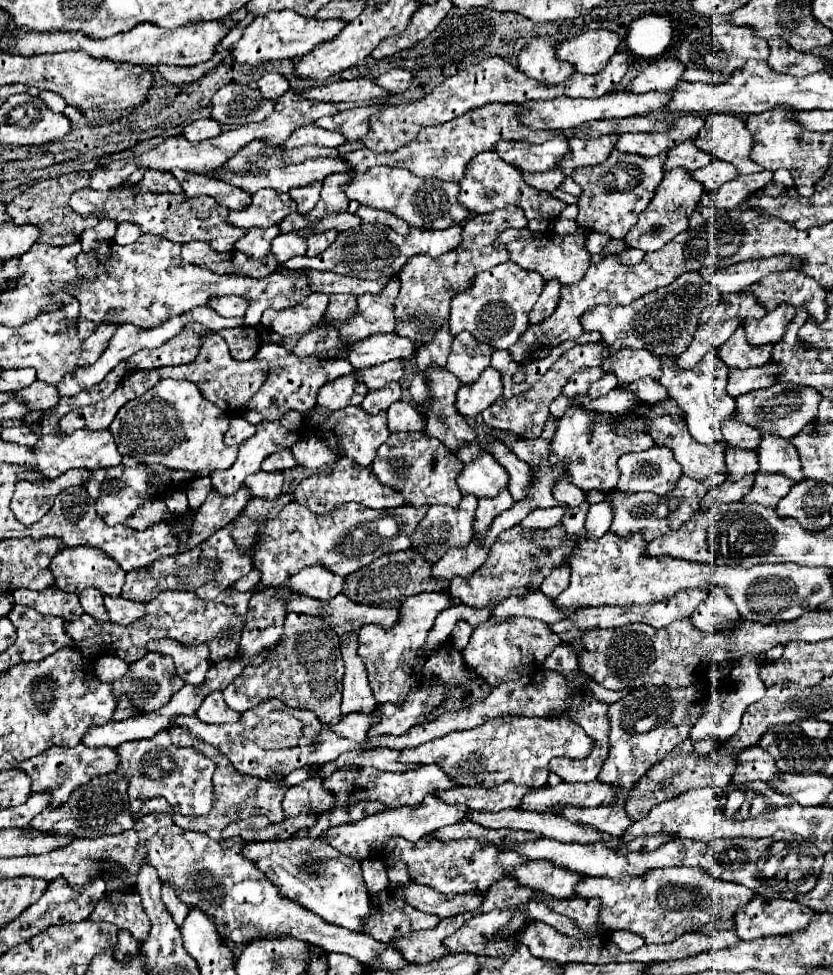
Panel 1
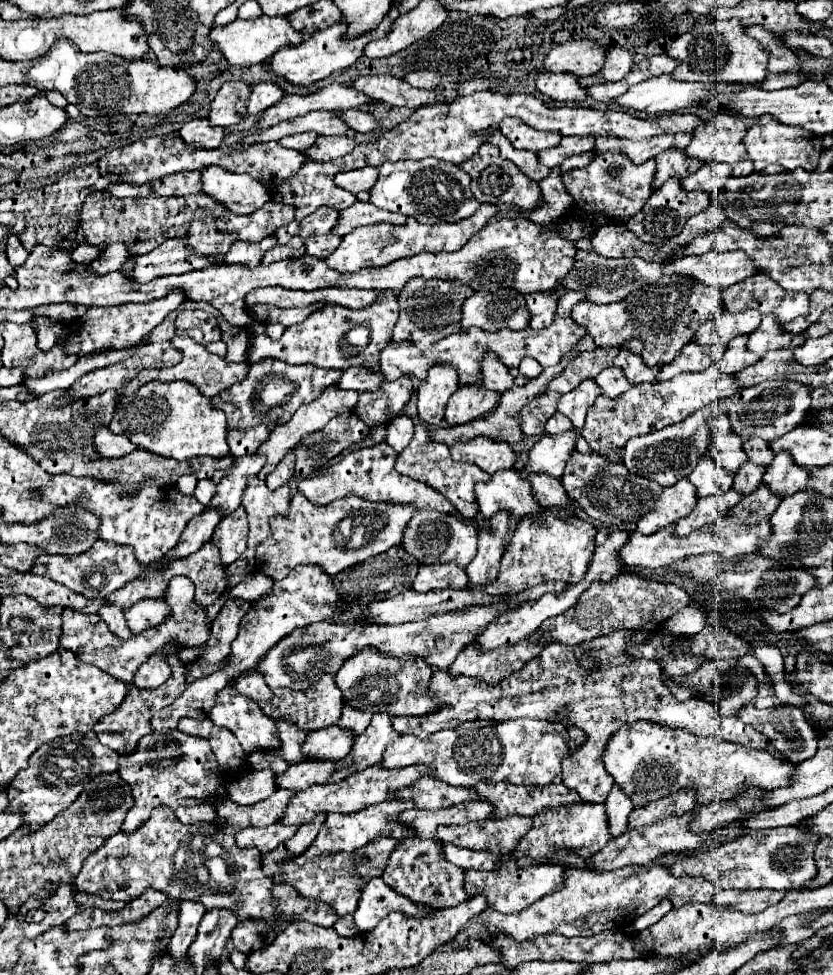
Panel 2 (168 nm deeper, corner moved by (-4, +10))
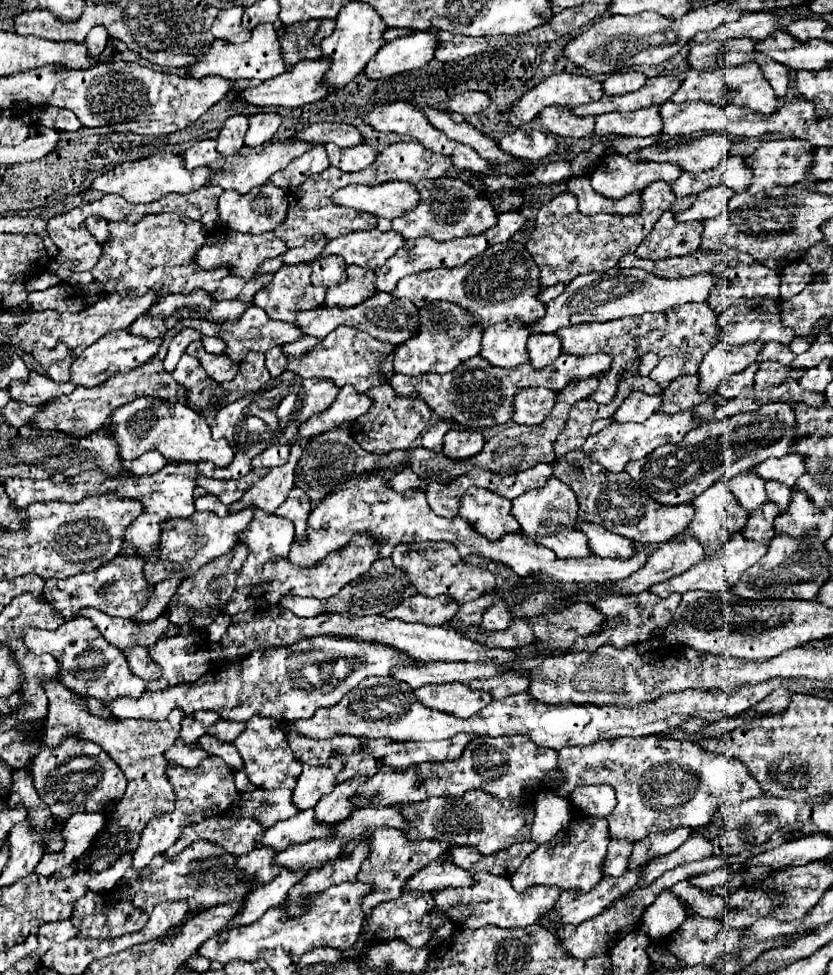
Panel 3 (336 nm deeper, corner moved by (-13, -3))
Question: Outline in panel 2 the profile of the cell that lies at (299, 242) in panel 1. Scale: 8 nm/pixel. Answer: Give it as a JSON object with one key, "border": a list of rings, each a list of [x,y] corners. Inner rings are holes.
{"border":[[[292,237],[292,239],[288,241],[288,245],[276,245],[274,249],[270,249],[270,251],[264,255],[262,263],[264,263],[264,265],[270,265],[270,263],[282,261],[282,259],[300,259],[304,253],[306,253],[306,251],[304,251],[304,241],[298,239],[298,237]]]}

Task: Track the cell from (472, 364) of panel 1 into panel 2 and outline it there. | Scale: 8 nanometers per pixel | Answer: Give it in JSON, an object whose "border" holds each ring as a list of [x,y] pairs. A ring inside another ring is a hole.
{"border":[[[486,355],[486,359],[482,361],[482,375],[484,375],[484,387],[490,391],[506,391],[510,387],[514,387],[514,377],[510,375],[510,371],[500,363],[500,359],[496,355]]]}

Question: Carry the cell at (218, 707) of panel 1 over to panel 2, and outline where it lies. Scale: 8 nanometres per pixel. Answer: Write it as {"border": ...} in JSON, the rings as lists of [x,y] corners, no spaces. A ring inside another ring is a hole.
{"border":[[[224,687],[218,693],[216,707],[212,709],[210,719],[214,721],[214,725],[232,731],[238,737],[246,755],[250,755],[250,751],[268,751],[270,747],[278,747],[278,731],[274,731],[274,721],[264,715],[264,711],[258,707],[258,703],[254,703],[254,699],[238,693],[234,687]]]}

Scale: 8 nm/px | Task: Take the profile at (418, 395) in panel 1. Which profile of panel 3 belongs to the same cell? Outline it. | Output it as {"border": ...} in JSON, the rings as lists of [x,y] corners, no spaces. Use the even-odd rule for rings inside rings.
{"border":[[[441,418],[437,424],[433,424],[433,426],[425,432],[425,436],[423,436],[423,440],[421,440],[421,446],[423,446],[423,448],[429,448],[429,450],[433,450],[433,452],[439,452],[441,446],[443,446],[443,436],[451,430],[453,424],[455,424],[455,422],[449,420],[449,418]]]}

